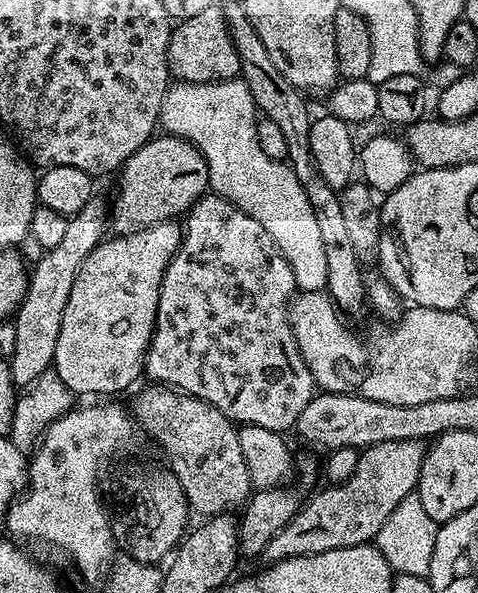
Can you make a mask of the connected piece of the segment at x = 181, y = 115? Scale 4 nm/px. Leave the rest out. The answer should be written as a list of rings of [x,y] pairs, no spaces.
[[[236,78],[225,80],[221,84],[172,83],[163,99],[159,119],[166,135],[179,136],[189,141],[204,156],[208,164],[210,191],[214,195],[225,197],[233,206],[249,214],[249,218],[261,222],[261,227],[269,233],[269,238],[277,242],[277,250],[281,250],[285,262],[289,262],[296,289],[299,292],[324,291],[327,287],[325,250],[321,246],[321,233],[313,215],[313,206],[309,206],[309,198],[305,198],[305,190],[301,190],[301,182],[297,182],[297,174],[293,174],[291,165],[269,158],[269,154],[261,150],[261,142],[257,142],[257,109],[246,82],[242,78]]]

